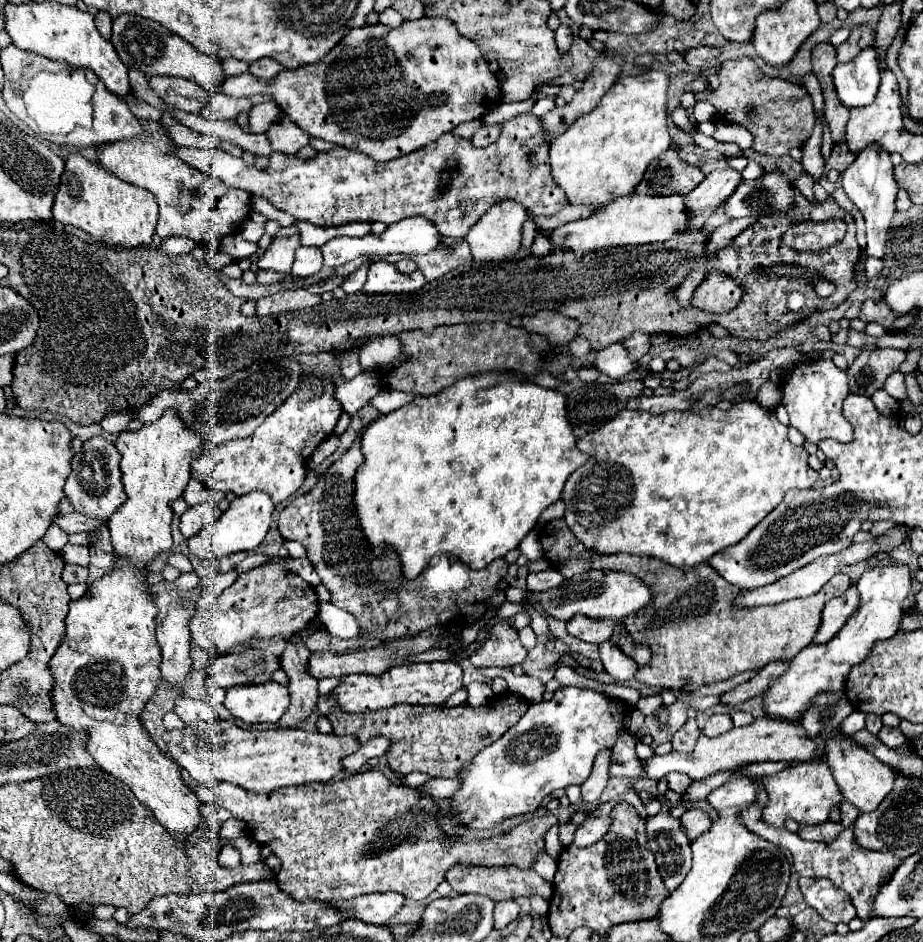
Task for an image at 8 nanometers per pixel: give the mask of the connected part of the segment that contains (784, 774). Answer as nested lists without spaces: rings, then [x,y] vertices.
[[[800,762],[774,776],[764,776],[762,782],[768,792],[768,804],[762,808],[762,820],[778,830],[784,828],[786,820],[796,820],[800,824],[820,824],[828,820],[832,804],[840,804],[840,792],[836,780],[826,762]]]

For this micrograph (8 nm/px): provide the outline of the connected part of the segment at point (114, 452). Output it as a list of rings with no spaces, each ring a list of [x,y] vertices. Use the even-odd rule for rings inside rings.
[[[96,436],[82,444],[82,450],[72,458],[72,474],[64,486],[66,498],[74,504],[76,512],[108,520],[124,502],[124,486],[120,482],[120,452],[114,442]]]

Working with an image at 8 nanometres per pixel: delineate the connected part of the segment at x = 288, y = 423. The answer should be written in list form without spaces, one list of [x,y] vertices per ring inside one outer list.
[[[300,386],[252,436],[224,444],[206,444],[202,456],[192,464],[192,478],[212,490],[234,492],[236,496],[262,490],[270,494],[276,504],[284,502],[302,486],[308,458],[314,448],[330,436],[342,414],[336,400],[332,400],[332,390],[334,386],[326,386],[314,396],[308,388]]]

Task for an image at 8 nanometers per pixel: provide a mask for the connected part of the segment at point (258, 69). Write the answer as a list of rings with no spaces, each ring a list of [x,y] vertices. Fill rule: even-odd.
[[[260,58],[260,60],[256,60],[256,62],[252,62],[250,64],[250,74],[254,74],[256,78],[264,78],[264,80],[268,80],[268,78],[274,78],[278,72],[280,72],[280,64],[278,62],[274,62],[272,58]]]

